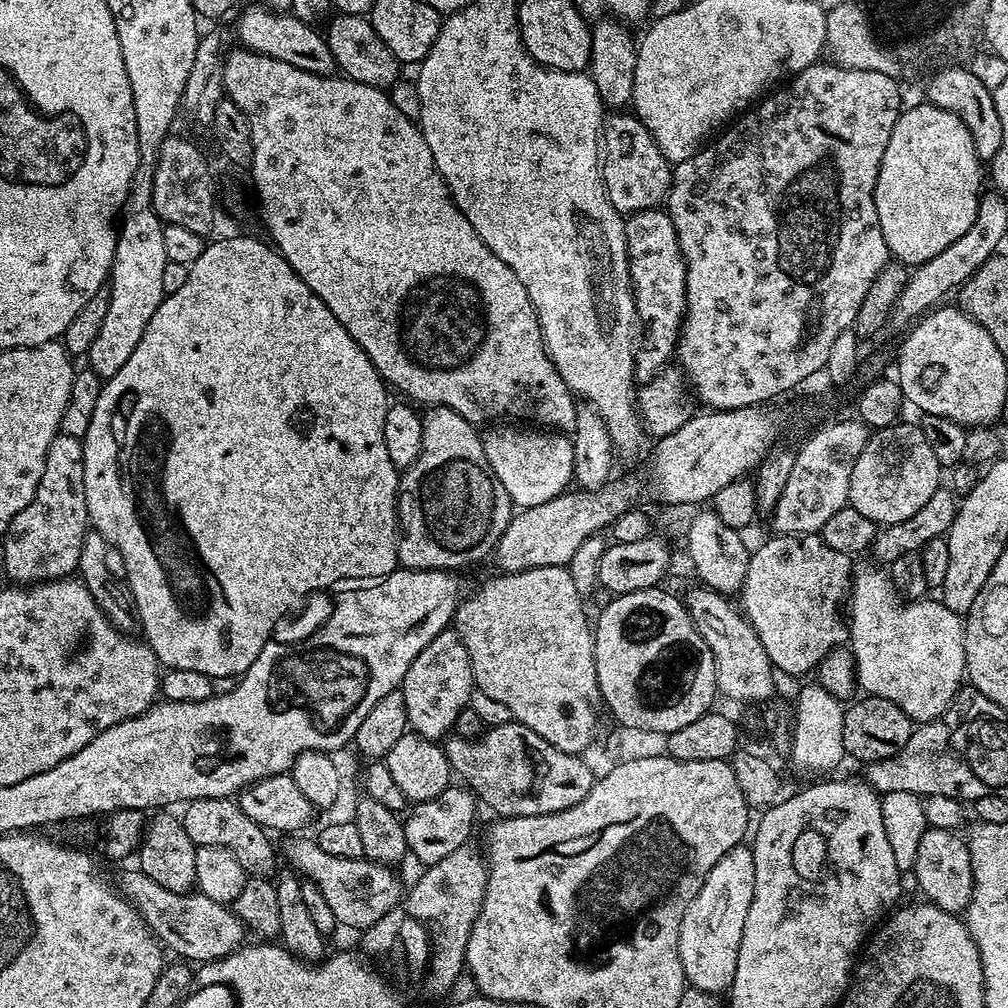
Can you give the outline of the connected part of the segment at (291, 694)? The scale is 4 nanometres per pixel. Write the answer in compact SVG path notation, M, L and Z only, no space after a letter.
M319 628L315 630L320 633L320 636L313 631L306 635L301 644L283 643L281 648L268 648L268 652L262 652L264 656L259 653L258 658L254 658L252 663L250 672L280 672L280 704L272 708L272 714L276 714L276 722L280 714L280 732L276 724L276 736L282 736L282 714L288 714L288 712L304 714L314 732L324 736L336 736L338 732L344 730L344 724L352 716L352 712L362 706L364 696L372 684L372 670L366 660L368 654L354 652L354 642L350 634L346 634L344 638L344 632L330 632L330 630L321 632Z

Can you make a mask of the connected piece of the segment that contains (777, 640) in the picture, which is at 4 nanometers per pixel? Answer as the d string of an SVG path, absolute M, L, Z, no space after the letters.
M776 534L771 537L760 549L753 551L748 558L748 569L746 570L746 578L744 585L741 586L738 593L739 603L742 605L742 611L748 618L748 623L758 634L758 638L762 642L762 646L766 650L766 654L770 658L773 669L777 673L785 672L788 676L800 676L803 672L808 672L817 667L820 661L824 659L826 653L833 647L832 631L836 628L836 619L840 616L840 603L845 603L846 597L850 592L850 585L854 575L853 557L842 550L834 550L834 546L826 546L826 542L819 534Z

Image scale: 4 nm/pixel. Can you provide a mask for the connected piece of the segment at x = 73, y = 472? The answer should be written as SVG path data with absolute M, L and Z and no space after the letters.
M58 434L46 450L42 482L26 506L2 533L4 572L20 586L71 577L80 567L82 542L90 531L84 493L84 446L81 437Z

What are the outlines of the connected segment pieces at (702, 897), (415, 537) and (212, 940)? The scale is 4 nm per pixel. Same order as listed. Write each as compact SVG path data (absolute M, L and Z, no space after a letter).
M737 846L714 862L698 894L686 906L686 914L682 914L678 946L684 978L691 987L717 994L731 989L750 902L754 902L754 854L751 847Z
M432 406L423 413L424 438L422 440L422 450L420 456L409 468L403 469L400 476L400 491L398 493L398 543L396 549L400 555L399 563L406 568L443 568L445 570L455 569L455 564L476 564L483 556L491 557L496 544L502 538L508 523L512 521L514 515L514 505L510 494L506 494L506 486L498 482L494 470L490 466L490 458L486 458L486 450L481 433L462 414L458 414L452 408L443 406Z
M133 870L133 872L121 874L118 891L140 911L141 918L147 922L148 929L161 945L171 955L173 952L176 955L173 957L181 961L223 961L231 952L237 951L245 943L244 923L236 917L231 907L214 902L214 898L206 898L198 890L190 892L166 890L163 886L158 886L154 878L146 878L144 872Z

